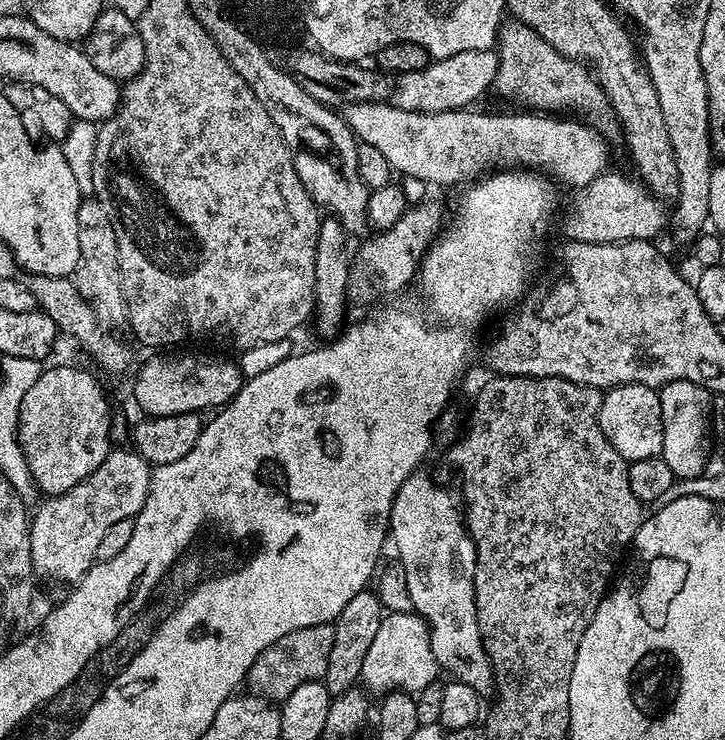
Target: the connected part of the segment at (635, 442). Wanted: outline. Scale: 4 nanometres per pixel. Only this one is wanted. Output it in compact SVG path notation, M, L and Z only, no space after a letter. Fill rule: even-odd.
M618 384L614 388L607 389L600 402L599 417L602 434L606 434L610 446L614 446L614 450L618 450L618 454L623 460L631 462L638 458L654 458L660 455L662 450L662 406L657 389L647 388L645 384Z

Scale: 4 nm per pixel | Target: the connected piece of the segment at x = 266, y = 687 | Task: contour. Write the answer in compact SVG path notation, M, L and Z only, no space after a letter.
M315 624L294 630L276 644L266 646L262 654L250 666L246 677L246 688L251 695L269 702L283 702L298 686L315 680L323 681L326 666L330 666L330 646L334 646L332 624Z

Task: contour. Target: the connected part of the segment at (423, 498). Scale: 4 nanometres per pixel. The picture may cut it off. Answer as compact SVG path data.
M410 478L402 482L394 498L390 521L390 540L391 543L392 540L396 543L396 548L400 551L400 560L404 563L402 572L408 585L408 599L412 601L413 609L428 623L434 658L439 662L441 669L445 673L453 672L451 675L455 679L470 686L470 690L474 690L481 698L491 697L496 691L496 675L480 637L476 591L472 577L476 573L476 543L469 536L461 509L458 504L456 509L451 494L435 488L428 480L416 479Z

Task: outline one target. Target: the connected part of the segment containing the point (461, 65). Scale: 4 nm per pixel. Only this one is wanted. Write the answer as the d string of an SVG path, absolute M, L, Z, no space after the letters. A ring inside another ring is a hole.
M466 50L445 60L433 59L424 69L399 77L391 103L407 111L444 112L467 109L484 91L491 89L496 80L498 55L492 50Z

